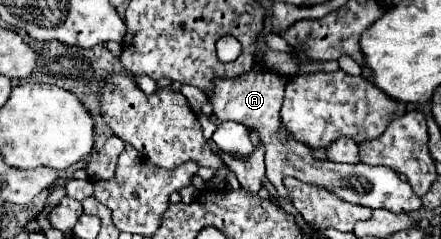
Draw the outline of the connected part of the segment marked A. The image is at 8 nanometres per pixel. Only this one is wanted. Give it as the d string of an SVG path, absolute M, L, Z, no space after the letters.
M255 67L239 77L217 77L213 79L213 91L205 91L207 101L213 105L213 115L219 121L237 121L245 125L249 131L257 133L257 139L265 145L265 167L267 179L279 189L279 181L285 177L295 177L301 183L309 183L321 189L331 191L343 201L357 203L369 209L387 209L393 213L411 213L421 209L421 197L413 193L413 189L397 177L395 171L387 167L371 167L363 163L355 165L339 165L331 161L315 159L307 145L293 139L293 135L285 135L285 127L279 117L279 109L283 103L287 79L269 69Z

